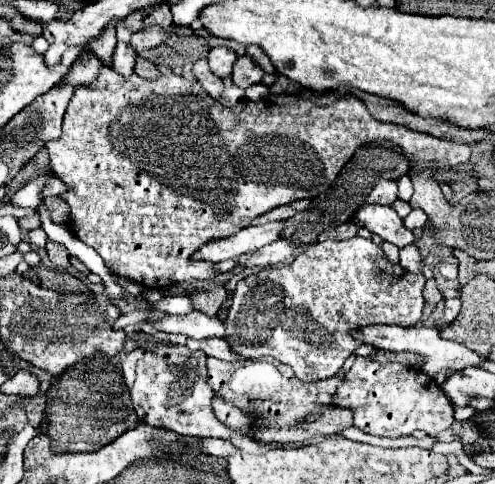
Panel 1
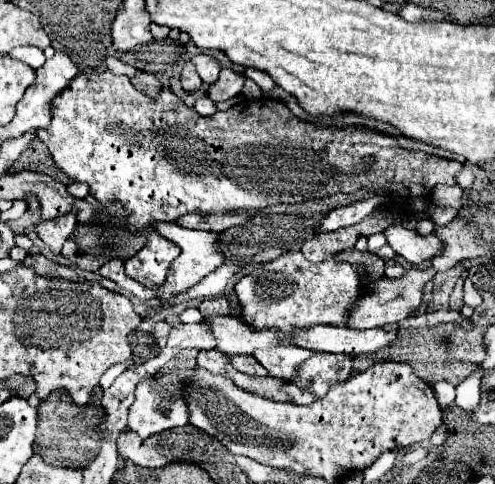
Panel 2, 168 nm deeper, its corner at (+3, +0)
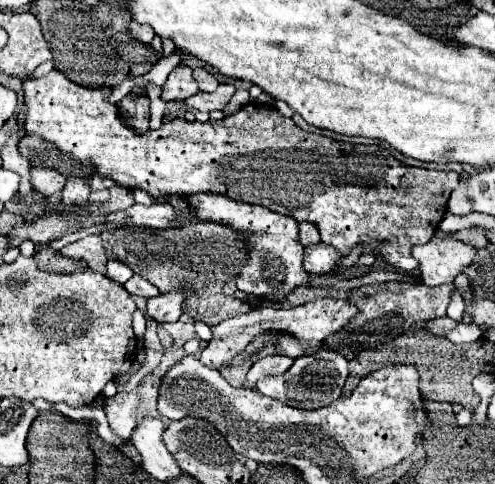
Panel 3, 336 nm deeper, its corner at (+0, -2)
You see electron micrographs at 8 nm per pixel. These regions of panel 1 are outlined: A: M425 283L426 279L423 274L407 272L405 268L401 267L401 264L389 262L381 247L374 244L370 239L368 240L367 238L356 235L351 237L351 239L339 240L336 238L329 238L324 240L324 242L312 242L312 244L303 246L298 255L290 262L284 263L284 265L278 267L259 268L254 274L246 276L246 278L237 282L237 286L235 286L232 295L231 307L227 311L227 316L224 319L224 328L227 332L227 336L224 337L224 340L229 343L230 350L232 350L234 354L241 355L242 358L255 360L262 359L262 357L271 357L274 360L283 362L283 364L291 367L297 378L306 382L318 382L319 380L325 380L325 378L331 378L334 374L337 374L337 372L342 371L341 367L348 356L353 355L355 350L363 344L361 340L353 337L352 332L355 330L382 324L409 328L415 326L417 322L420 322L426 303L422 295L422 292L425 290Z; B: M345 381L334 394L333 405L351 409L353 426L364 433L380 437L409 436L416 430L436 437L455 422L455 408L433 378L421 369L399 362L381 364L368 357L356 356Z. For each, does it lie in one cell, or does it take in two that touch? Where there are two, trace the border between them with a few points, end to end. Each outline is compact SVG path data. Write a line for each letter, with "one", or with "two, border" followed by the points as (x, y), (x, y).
A: one
B: one

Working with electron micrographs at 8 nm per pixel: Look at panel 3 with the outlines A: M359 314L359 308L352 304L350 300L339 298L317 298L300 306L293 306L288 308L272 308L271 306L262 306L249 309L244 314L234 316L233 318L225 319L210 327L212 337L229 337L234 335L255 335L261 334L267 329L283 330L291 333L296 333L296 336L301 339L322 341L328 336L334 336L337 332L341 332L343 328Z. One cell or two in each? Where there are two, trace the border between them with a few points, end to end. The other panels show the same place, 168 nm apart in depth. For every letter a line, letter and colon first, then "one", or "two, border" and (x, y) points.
A: one

